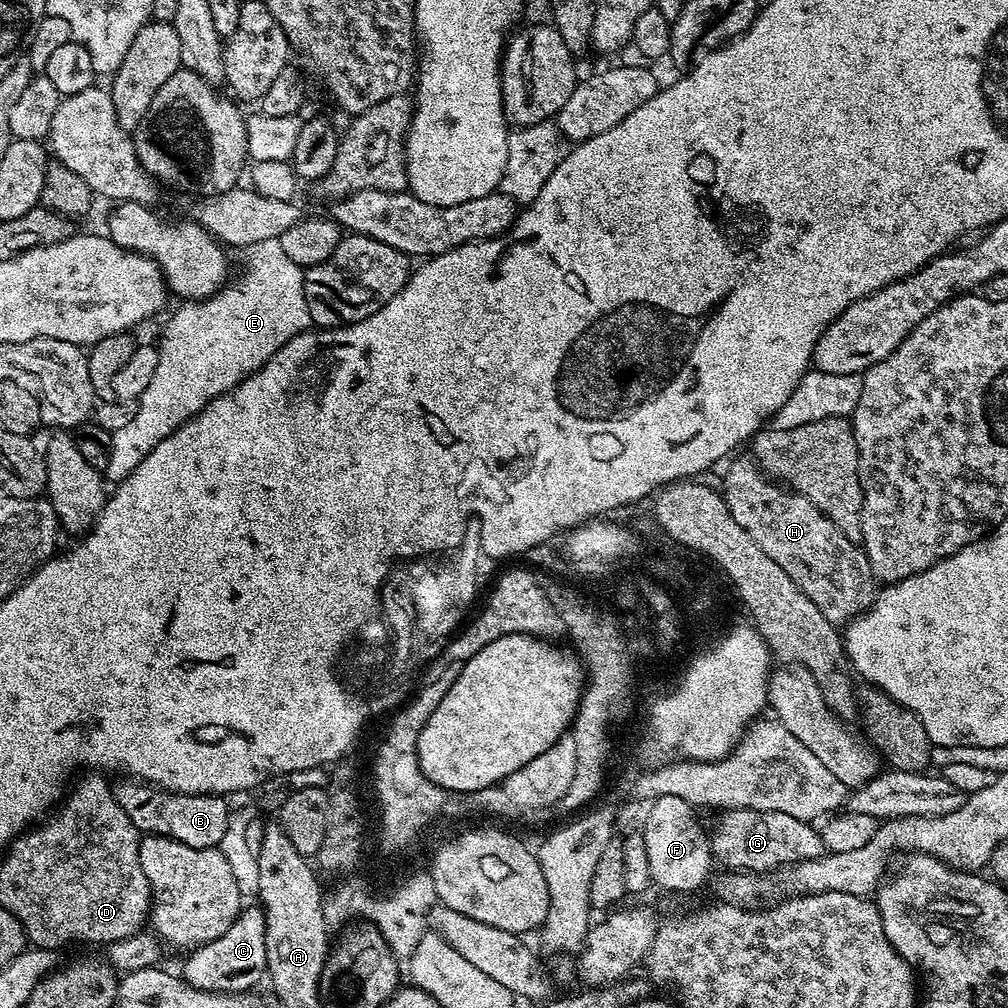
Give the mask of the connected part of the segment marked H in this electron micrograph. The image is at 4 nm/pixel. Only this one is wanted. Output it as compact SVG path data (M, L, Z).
M751 459L735 460L731 461L733 464L724 476L722 487L723 498L734 522L738 522L738 526L742 526L742 530L746 530L746 534L750 534L750 538L754 538L754 542L758 542L758 546L762 546L762 550L766 550L766 554L770 554L770 558L774 558L774 562L786 570L786 574L790 574L794 586L798 586L798 590L802 590L802 594L806 594L806 598L810 598L810 602L814 602L814 606L826 614L831 624L844 626L867 612L874 596L871 591L868 593L872 571L863 547L857 541L846 538L846 534L842 534L842 530L838 530L838 526L826 519L804 496L797 496L787 487L766 478Z

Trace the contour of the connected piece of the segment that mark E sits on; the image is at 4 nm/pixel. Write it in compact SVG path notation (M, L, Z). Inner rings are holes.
M279 238L266 239L262 242L256 242L254 245L245 247L244 254L244 273L237 278L233 284L228 284L224 289L213 291L202 300L193 302L184 302L179 306L180 309L169 318L164 324L164 333L158 339L158 367L154 369L154 378L150 381L150 386L146 386L146 390L141 394L136 404L136 413L133 420L129 424L122 426L122 429L112 433L112 442L108 451L107 466L104 469L104 476L107 481L119 482L128 477L138 466L138 462L144 460L146 454L150 454L150 450L154 450L154 446L158 446L158 442L162 442L162 438L166 438L170 434L174 434L174 430L178 430L186 421L197 416L201 410L206 407L210 401L216 396L222 395L223 392L230 391L233 386L240 384L252 372L257 372L263 364L271 358L286 342L290 342L290 338L294 338L299 332L309 331L313 327L312 315L310 314L310 306L306 306L306 290L304 289L304 269L299 268L294 262L290 262L290 258L286 258L283 253L282 244Z

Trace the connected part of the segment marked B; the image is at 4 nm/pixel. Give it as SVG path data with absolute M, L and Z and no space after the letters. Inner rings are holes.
M132 786L118 792L128 811L130 822L144 836L165 836L195 848L219 848L222 834L226 834L230 815L229 801L222 796L180 796L151 786Z

